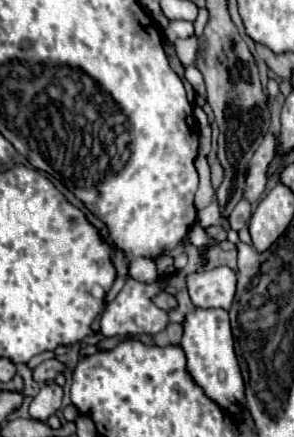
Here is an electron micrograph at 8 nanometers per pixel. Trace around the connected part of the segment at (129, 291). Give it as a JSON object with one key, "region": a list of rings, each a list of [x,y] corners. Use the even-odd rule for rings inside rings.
{"region":[[[156,278],[156,282],[136,282],[136,280],[128,280],[126,286],[118,292],[118,296],[106,304],[102,318],[100,318],[100,332],[106,338],[112,336],[140,336],[140,334],[158,334],[160,330],[164,330],[164,326],[168,326],[168,312],[160,310],[152,298],[156,294],[160,294],[162,290],[162,282],[160,278]]]}

